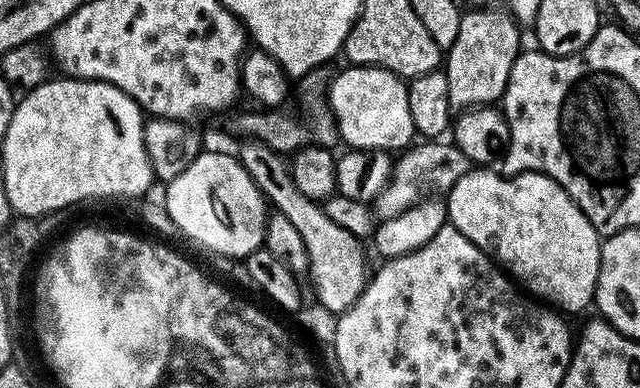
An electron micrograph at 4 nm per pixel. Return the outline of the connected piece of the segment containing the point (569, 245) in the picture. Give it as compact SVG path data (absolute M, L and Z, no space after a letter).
M472 168L469 169L466 176L462 176L462 180L458 180L458 184L454 186L452 191L448 192L446 205L448 207L448 222L450 225L454 228L458 228L458 232L462 232L462 236L469 238L478 249L484 251L489 258L499 263L509 275L515 276L521 283L524 281L525 284L528 285L526 290L529 295L543 300L549 307L555 308L560 312L565 312L564 310L584 310L588 305L589 307L593 305L596 281L598 280L600 270L600 245L602 243L602 235L596 231L594 224L590 224L588 217L580 211L580 207L576 205L576 201L574 201L553 178L548 178L545 174L530 173L505 176L500 172L495 174L492 168Z

